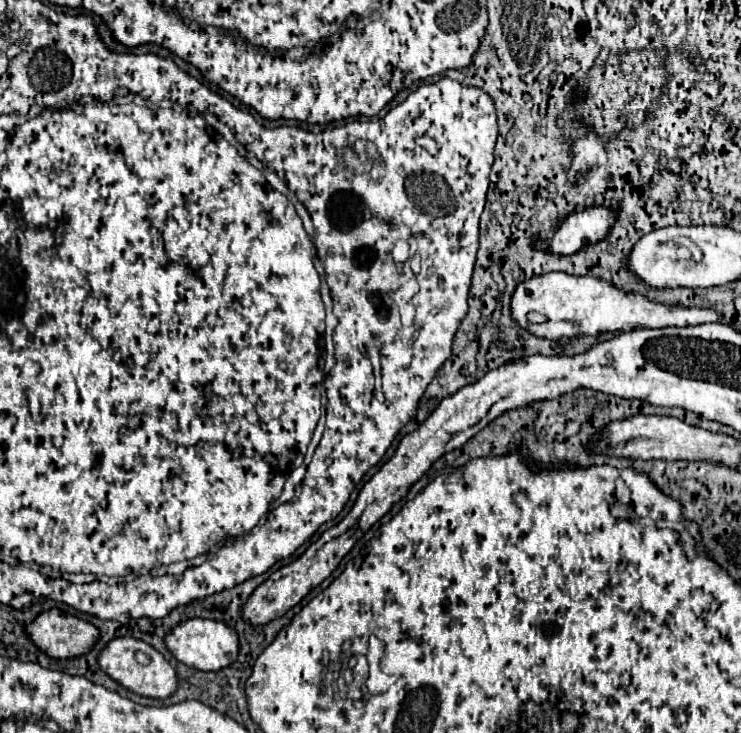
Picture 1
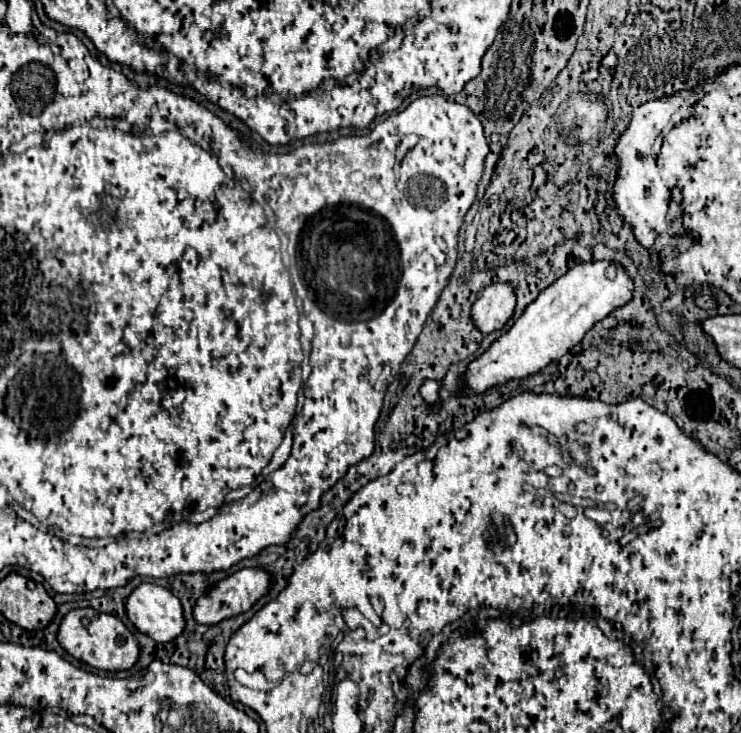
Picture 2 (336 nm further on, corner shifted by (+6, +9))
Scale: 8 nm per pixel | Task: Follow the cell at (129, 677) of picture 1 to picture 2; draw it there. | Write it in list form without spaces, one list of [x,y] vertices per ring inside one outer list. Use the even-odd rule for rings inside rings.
[[[75,609],[67,613],[59,625],[57,635],[61,647],[75,659],[101,671],[127,671],[139,659],[139,643],[135,635],[113,615],[97,613],[93,609]]]

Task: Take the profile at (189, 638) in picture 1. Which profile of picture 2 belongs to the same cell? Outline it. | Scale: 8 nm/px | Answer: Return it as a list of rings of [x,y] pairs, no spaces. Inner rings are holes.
[[[141,583],[127,599],[129,621],[157,643],[169,643],[185,631],[179,599],[165,587]]]

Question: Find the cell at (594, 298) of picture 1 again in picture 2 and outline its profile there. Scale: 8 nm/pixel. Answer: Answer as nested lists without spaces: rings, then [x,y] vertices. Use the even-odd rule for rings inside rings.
[[[493,283],[479,293],[479,299],[473,303],[471,315],[475,325],[483,335],[499,331],[513,317],[517,297],[513,295],[511,283]]]

